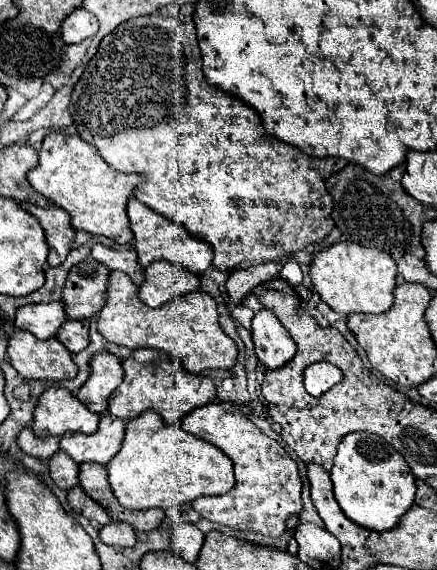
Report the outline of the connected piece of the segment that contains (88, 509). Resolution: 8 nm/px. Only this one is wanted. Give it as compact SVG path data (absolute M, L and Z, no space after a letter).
M79 485L67 491L67 503L75 513L85 515L87 519L91 519L99 525L111 523L111 517L107 515L107 511L103 507L99 507L99 503L95 503L89 495L85 495L85 491Z

